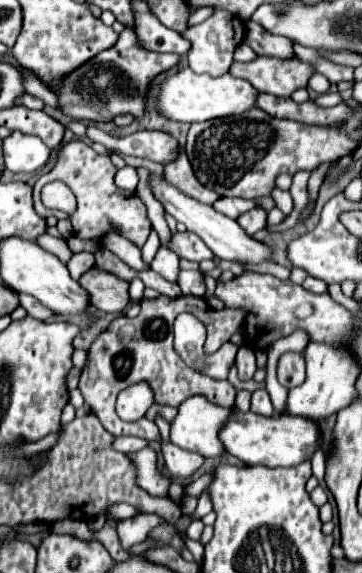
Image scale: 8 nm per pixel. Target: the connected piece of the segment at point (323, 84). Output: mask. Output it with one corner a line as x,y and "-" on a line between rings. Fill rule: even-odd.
313,74
307,82
307,88
317,92
317,94
325,94
329,90
329,86
331,86
331,82
323,74

